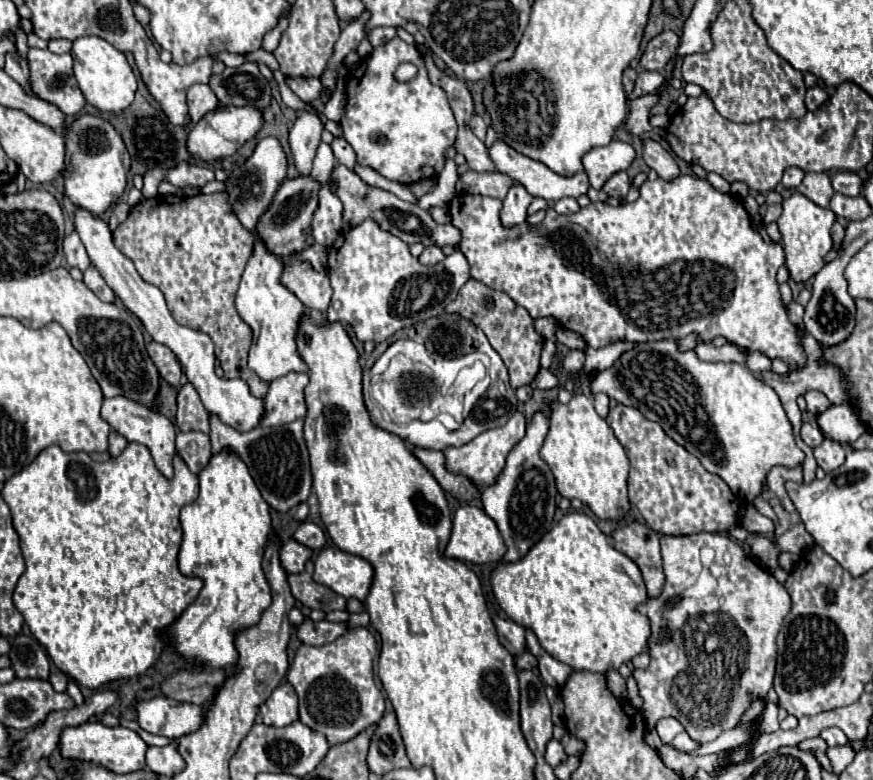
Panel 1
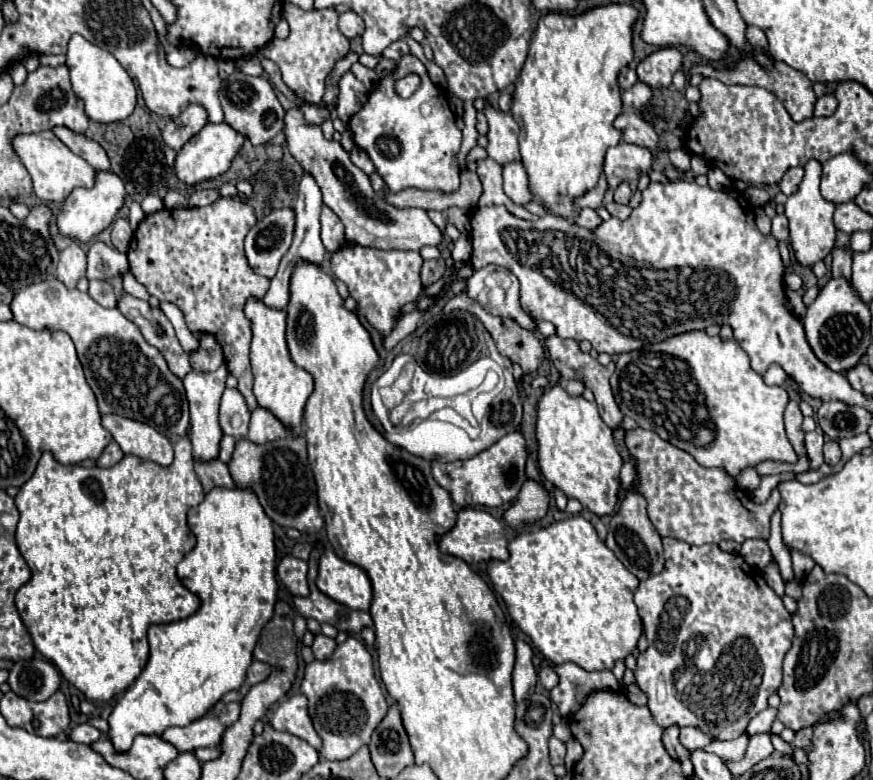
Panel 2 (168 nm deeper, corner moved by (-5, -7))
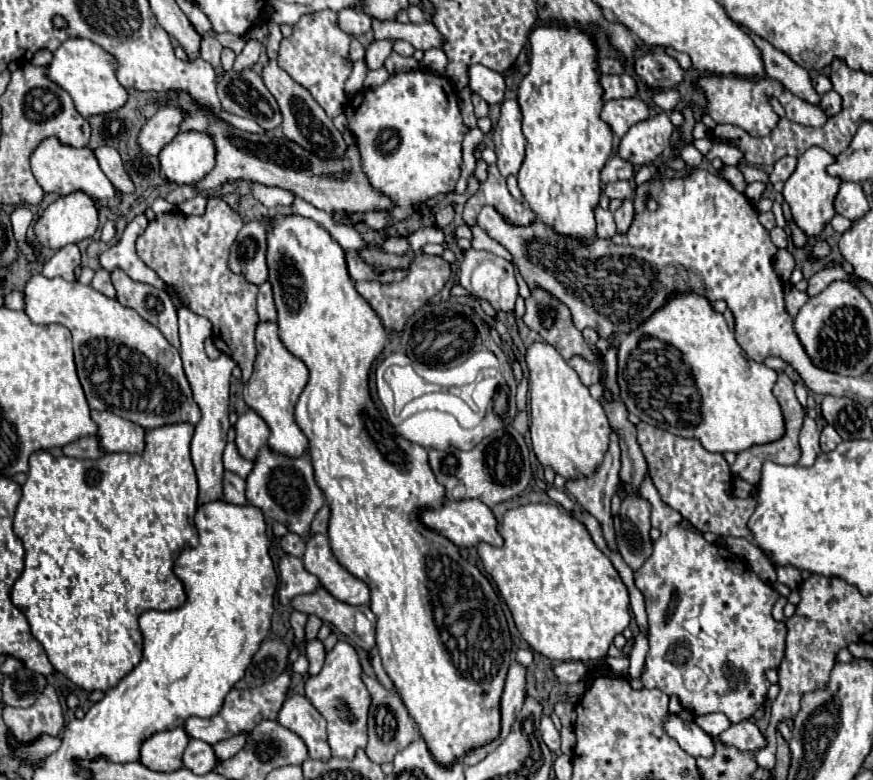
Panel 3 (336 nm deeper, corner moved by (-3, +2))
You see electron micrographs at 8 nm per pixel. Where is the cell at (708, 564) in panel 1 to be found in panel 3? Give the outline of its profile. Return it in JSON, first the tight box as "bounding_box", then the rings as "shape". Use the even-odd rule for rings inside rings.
{"bounding_box":[633,477,787,725],"shape":[[[649,477],[641,485],[641,495],[651,503],[651,525],[661,531],[659,539],[653,543],[653,555],[633,573],[635,585],[645,597],[649,615],[649,653],[645,657],[641,681],[647,689],[657,687],[669,697],[679,697],[681,707],[695,715],[715,711],[725,713],[733,725],[751,719],[755,709],[765,703],[771,687],[765,673],[767,669],[779,667],[785,651],[787,627],[771,615],[779,593],[769,583],[761,581],[757,573],[753,573],[727,547],[709,543],[699,533],[681,529],[679,521],[683,517],[659,499]]]}

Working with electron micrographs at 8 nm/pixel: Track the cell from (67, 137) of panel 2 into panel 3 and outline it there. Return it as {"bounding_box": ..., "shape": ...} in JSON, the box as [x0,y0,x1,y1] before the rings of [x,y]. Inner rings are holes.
{"bounding_box":[93,145,135,193],"shape":[[[103,145],[101,149],[95,149],[93,151],[97,161],[99,161],[99,167],[101,171],[107,175],[107,179],[123,193],[131,193],[135,187],[129,179],[129,175],[125,173],[123,169],[123,163],[121,163],[121,157],[117,153],[117,149],[109,149],[107,145]]]}

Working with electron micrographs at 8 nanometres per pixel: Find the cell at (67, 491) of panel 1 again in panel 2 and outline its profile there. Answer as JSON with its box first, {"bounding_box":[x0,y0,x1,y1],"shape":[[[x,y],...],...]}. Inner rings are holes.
{"bounding_box":[15,438,203,702],"shape":[[[175,438],[173,442],[173,450],[175,450],[175,458],[171,462],[171,466],[159,466],[159,464],[137,464],[135,456],[125,456],[121,462],[117,462],[111,468],[83,468],[83,466],[63,466],[59,462],[55,462],[53,454],[43,452],[35,474],[21,486],[19,494],[15,496],[15,504],[19,508],[19,526],[17,526],[17,546],[23,554],[23,558],[27,560],[29,568],[31,568],[31,578],[27,584],[23,584],[17,590],[15,596],[15,606],[19,610],[19,616],[23,620],[23,624],[27,626],[35,648],[39,650],[39,654],[49,660],[61,674],[63,678],[73,684],[77,690],[81,690],[89,700],[95,702],[107,702],[111,700],[115,694],[121,694],[123,690],[127,690],[127,686],[131,686],[131,682],[135,682],[135,678],[141,674],[143,666],[147,664],[149,658],[149,646],[147,646],[147,630],[151,624],[163,624],[163,622],[175,622],[181,618],[187,618],[191,614],[195,614],[195,610],[199,608],[199,598],[195,594],[191,594],[177,578],[175,574],[175,566],[181,562],[181,558],[193,550],[195,542],[191,536],[191,530],[187,526],[187,510],[197,506],[199,502],[203,502],[203,488],[201,482],[193,470],[193,456],[191,456],[191,440],[189,438]]]}

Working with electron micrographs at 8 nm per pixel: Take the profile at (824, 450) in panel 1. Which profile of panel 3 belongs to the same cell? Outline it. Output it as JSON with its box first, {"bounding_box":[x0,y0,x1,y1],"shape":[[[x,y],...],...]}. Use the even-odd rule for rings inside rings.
{"bounding_box":[821,425,841,453],"shape":[[[827,425],[821,431],[821,451],[823,453],[831,453],[839,443],[841,443],[841,437],[837,435],[837,431],[831,425]]]}

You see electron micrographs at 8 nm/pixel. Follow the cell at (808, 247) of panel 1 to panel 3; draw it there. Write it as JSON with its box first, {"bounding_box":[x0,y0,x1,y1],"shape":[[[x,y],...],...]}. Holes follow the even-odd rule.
{"bounding_box":[783,147,841,237],"shape":[[[813,147],[807,149],[797,163],[797,169],[793,171],[793,175],[785,181],[785,189],[783,189],[783,197],[791,207],[793,213],[793,221],[799,225],[799,229],[809,235],[809,237],[819,237],[825,229],[825,225],[829,225],[829,221],[835,217],[835,209],[833,209],[833,201],[837,197],[841,179],[827,175],[825,167],[829,163],[833,163],[835,157],[829,155],[825,149],[821,147]]]}

